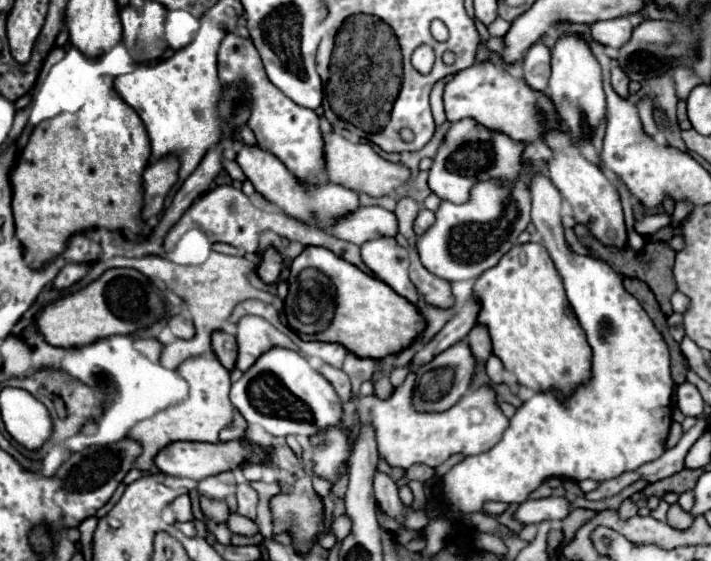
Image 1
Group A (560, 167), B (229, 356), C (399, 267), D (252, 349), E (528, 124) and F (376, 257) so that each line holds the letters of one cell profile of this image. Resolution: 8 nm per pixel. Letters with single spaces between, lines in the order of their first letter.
A
B
C F
D
E

